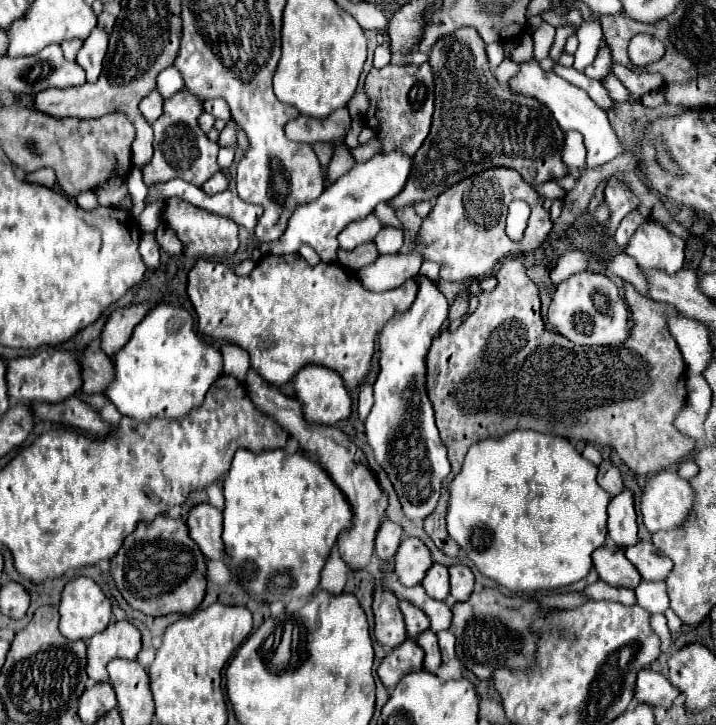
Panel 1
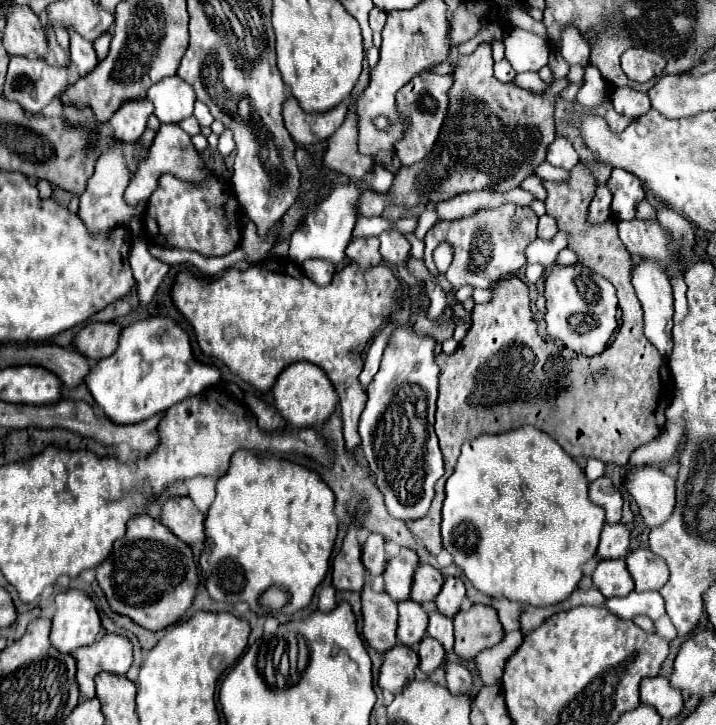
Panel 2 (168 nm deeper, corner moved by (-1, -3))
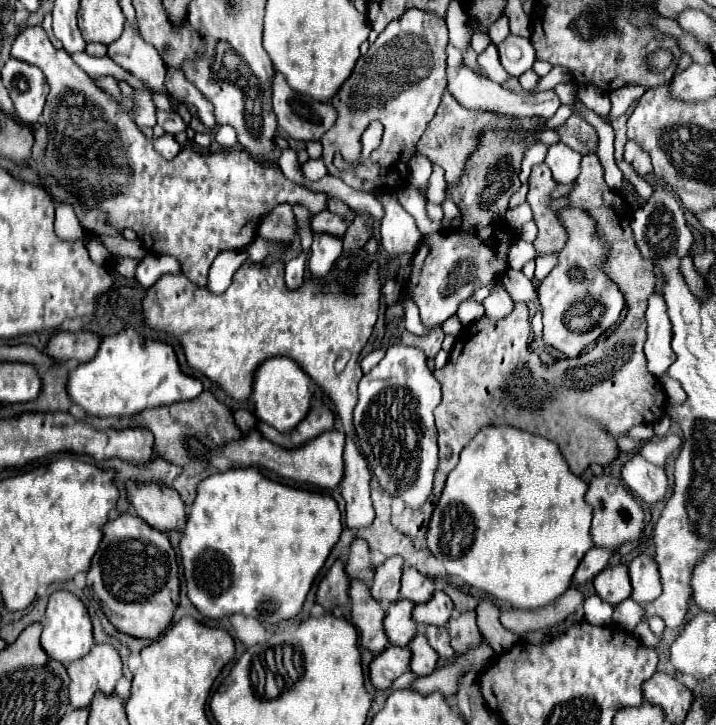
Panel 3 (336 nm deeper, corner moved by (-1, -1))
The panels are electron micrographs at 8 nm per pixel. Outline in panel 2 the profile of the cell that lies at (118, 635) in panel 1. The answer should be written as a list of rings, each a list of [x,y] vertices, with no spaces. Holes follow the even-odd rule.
[[[104,634],[90,646],[74,652],[78,662],[76,680],[84,698],[94,698],[94,678],[100,672],[126,674],[132,666],[132,642],[120,634]]]

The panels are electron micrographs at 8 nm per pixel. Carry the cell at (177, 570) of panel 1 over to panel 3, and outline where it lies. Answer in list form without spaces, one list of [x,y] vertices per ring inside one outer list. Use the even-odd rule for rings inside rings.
[[[124,512],[102,528],[102,542],[86,574],[86,586],[100,602],[110,622],[134,638],[158,638],[170,624],[178,606],[178,560],[164,532],[152,530],[142,518]]]

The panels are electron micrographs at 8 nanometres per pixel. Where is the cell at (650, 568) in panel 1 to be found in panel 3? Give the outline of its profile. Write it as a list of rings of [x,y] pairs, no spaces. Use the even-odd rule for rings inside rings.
[[[640,554],[630,562],[632,580],[632,600],[638,604],[648,604],[660,596],[660,574],[656,562],[648,554]]]

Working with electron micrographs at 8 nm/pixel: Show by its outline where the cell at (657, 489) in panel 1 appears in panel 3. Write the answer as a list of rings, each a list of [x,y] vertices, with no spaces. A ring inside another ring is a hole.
[[[634,454],[622,466],[622,480],[638,498],[642,498],[648,504],[662,500],[668,488],[668,478],[664,470],[644,460],[640,454]]]

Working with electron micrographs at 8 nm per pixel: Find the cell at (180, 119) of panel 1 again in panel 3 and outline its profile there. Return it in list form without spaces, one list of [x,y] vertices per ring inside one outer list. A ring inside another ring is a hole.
[[[162,134],[160,138],[154,140],[154,148],[156,148],[156,152],[158,152],[160,156],[164,156],[164,158],[174,158],[174,156],[180,152],[182,146],[174,140],[172,134]]]

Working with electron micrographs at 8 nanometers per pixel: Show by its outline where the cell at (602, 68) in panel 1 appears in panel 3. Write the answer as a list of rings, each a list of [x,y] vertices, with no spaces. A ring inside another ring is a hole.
[[[462,66],[456,74],[456,78],[448,80],[448,92],[456,98],[456,102],[460,102],[464,108],[468,110],[480,110],[480,112],[500,112],[500,114],[508,114],[508,116],[516,116],[516,118],[524,118],[524,116],[540,116],[540,118],[550,118],[554,116],[554,112],[560,108],[560,100],[554,94],[554,90],[548,92],[538,92],[538,94],[530,94],[530,92],[522,92],[522,94],[514,94],[504,90],[500,84],[488,80],[482,74],[472,72],[468,66]]]

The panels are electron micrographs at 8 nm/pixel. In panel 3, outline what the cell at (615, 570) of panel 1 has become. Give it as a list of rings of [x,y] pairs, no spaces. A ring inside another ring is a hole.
[[[618,564],[618,566],[602,570],[594,578],[594,588],[596,588],[596,594],[602,600],[610,602],[612,606],[630,598],[632,586],[630,586],[630,578],[628,578],[628,566]]]

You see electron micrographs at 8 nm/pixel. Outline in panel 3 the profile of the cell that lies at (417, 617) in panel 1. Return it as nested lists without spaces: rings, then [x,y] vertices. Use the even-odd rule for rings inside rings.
[[[398,600],[392,602],[386,608],[384,616],[384,632],[394,646],[406,646],[414,634],[416,634],[416,624],[412,620],[412,608],[414,602],[410,600]]]

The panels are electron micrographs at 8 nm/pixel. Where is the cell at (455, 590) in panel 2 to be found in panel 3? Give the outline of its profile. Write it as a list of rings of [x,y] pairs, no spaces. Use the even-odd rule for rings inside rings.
[[[436,590],[434,596],[426,604],[418,604],[412,610],[412,618],[416,624],[434,624],[444,626],[452,614],[452,600],[446,596],[446,592]]]

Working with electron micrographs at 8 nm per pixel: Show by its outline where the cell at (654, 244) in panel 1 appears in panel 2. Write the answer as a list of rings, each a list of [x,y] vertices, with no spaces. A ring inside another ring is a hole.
[[[642,258],[642,262],[634,264],[632,268],[632,284],[644,308],[644,322],[646,322],[646,336],[648,340],[660,350],[662,356],[670,356],[672,352],[672,314],[674,314],[674,296],[672,284],[664,272],[664,268],[650,258]]]

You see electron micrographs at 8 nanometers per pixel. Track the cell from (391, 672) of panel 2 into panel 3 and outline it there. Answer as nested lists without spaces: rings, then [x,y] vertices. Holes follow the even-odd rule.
[[[388,646],[370,662],[370,682],[376,690],[386,690],[410,666],[410,650]]]

